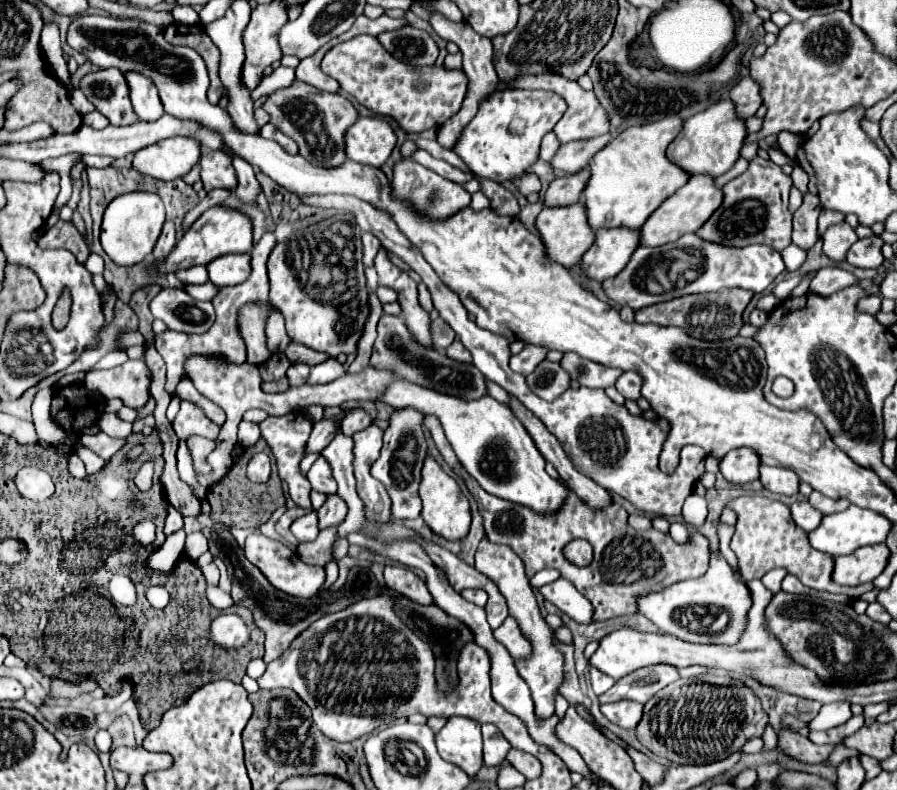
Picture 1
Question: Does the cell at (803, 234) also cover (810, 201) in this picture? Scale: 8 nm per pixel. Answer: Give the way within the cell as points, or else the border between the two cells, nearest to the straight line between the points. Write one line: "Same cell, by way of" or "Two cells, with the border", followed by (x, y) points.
Same cell, by way of (808, 236), (808, 224)

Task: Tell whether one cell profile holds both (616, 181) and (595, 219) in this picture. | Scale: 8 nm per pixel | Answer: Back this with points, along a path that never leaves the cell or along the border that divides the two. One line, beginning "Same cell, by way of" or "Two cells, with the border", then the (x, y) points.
Same cell, by way of (605, 200)

